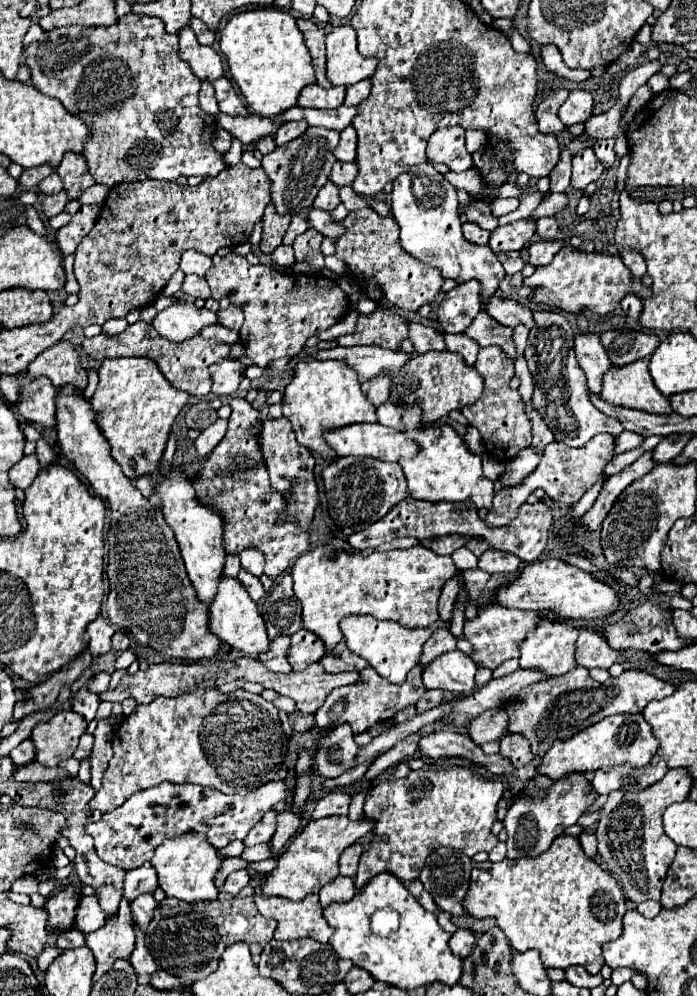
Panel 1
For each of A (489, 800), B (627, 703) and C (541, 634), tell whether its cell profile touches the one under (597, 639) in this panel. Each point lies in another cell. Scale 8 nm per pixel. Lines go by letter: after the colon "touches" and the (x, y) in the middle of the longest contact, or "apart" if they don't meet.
A: apart
B: touches (583, 667)
C: touches (574, 647)

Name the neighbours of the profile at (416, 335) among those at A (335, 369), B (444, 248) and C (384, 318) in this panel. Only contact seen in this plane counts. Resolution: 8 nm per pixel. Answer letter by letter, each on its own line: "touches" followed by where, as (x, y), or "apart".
A: apart
B: apart
C: touches (407, 329)

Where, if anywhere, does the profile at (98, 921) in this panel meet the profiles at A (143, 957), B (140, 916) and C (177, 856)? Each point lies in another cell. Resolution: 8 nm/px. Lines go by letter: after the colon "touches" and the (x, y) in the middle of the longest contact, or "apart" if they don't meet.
A: apart
B: apart
C: apart

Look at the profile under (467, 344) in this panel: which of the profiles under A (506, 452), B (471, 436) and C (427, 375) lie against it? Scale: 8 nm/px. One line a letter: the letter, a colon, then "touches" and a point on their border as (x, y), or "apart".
A: touches (476, 355)
B: apart
C: touches (459, 355)

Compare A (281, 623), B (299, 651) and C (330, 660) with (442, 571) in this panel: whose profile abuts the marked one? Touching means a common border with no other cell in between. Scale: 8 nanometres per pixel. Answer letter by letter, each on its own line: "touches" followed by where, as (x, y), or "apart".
A: touches (297, 599)
B: touches (316, 635)
C: touches (334, 646)

